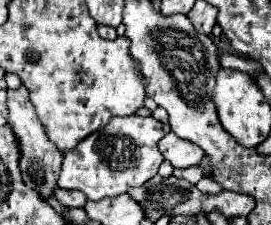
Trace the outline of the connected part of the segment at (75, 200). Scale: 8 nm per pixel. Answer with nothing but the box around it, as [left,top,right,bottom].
[55,188,87,208]

